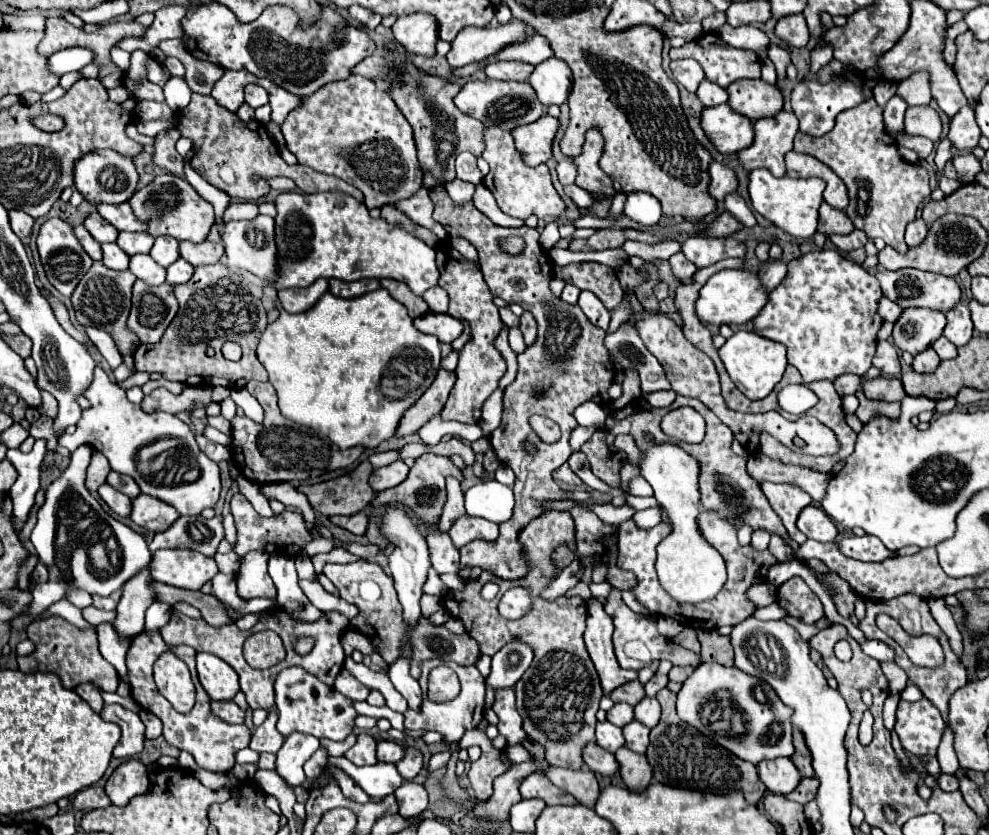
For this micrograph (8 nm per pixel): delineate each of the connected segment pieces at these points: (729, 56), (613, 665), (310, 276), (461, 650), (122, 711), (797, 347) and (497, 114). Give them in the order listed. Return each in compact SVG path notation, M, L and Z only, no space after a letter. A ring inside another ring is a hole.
M706 34L680 48L670 48L670 58L694 58L704 68L706 80L722 88L742 78L760 78L758 56L752 50L738 50L724 44L718 34Z
M588 600L588 620L586 620L586 632L583 637L586 650L600 676L604 694L614 690L616 686L622 686L624 682L638 678L636 670L626 672L618 666L614 648L612 648L612 630L614 630L612 618L604 614L602 604L596 600Z
M282 192L276 198L276 244L280 250L280 278L276 288L306 288L318 278L338 278L344 282L356 282L362 278L394 278L408 284L414 294L424 294L428 288L438 284L436 252L424 244L414 234L388 224L382 218L372 218L368 208L354 200L350 194L342 192L324 192L324 194L302 194L302 192Z
M420 616L418 624L406 630L408 640L412 644L412 660L410 672L412 678L420 678L420 662L428 658L440 658L440 660L452 660L456 664L474 664L480 658L480 650L468 634L452 634L450 630L442 626L430 624L428 618Z
M118 704L104 706L100 716L108 722L114 722L122 728L122 738L114 748L114 758L132 758L144 748L144 724L136 712L130 712Z
M836 250L808 252L788 262L788 274L784 282L770 292L768 304L752 320L754 332L758 336L784 344L788 348L788 364L798 368L798 372L806 382L836 380L842 374L864 376L872 366L878 330L882 326L882 318L878 316L880 298L882 290L878 280L860 264L844 258Z
M500 80L468 82L458 92L454 102L464 114L484 122L484 126L498 126L498 128L508 130L508 132L518 128L518 126L536 122L544 114L544 106L528 82L522 82L522 84L520 82L500 82Z

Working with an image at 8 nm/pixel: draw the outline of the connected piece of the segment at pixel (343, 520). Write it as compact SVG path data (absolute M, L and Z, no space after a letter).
M358 512L352 516L332 516L330 520L332 520L332 524L336 524L336 526L340 526L340 528L344 528L356 536L364 534L366 526L368 526L368 518L364 512Z

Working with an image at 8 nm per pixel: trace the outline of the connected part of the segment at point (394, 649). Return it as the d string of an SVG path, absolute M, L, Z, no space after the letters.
M358 560L354 564L326 564L324 574L330 578L330 582L336 584L338 596L358 608L358 616L352 618L350 624L354 628L360 626L360 614L362 614L362 622L372 626L374 634L380 640L376 652L389 666L394 663L401 654L401 644L405 639L405 621L392 578L378 564L368 560Z

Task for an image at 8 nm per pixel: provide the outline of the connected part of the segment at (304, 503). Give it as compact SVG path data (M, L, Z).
M266 484L266 486L260 486L260 490L268 498L276 498L276 500L280 500L286 506L296 506L302 512L302 516L304 516L308 532L312 532L316 516L314 516L314 510L312 510L308 498L304 498L302 492L298 492L292 484Z

